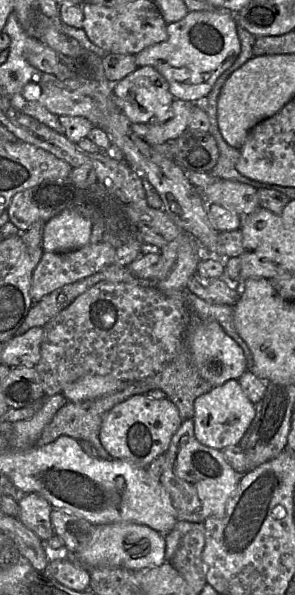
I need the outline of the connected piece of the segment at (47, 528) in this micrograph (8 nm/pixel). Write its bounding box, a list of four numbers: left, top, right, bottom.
[17,493,55,542]

